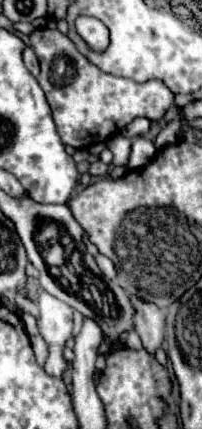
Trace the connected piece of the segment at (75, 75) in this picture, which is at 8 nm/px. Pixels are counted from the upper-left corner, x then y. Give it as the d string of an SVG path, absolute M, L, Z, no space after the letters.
M37 28L29 40L41 64L41 74L37 80L47 96L63 144L73 148L89 148L95 142L107 142L107 138L121 132L137 116L161 120L173 104L173 92L169 92L161 80L135 82L107 74L91 64L75 48L71 38L59 30Z

